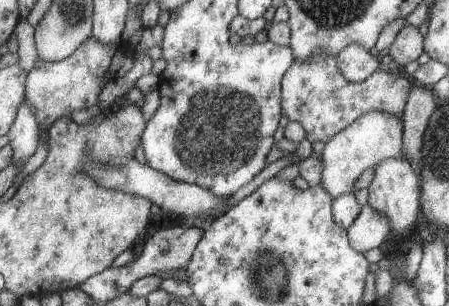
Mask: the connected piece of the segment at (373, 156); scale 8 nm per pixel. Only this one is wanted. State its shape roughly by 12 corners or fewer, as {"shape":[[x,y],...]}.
{"shape":[[367,113],[325,144],[320,185],[334,200],[366,170],[408,159],[402,116]]}

